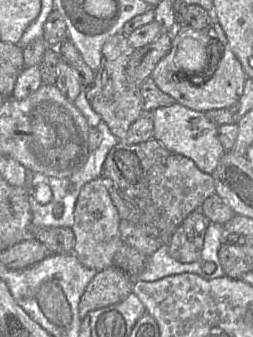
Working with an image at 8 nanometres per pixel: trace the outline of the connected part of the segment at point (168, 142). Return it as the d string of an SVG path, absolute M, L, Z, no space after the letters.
M177 102L156 108L152 115L153 138L161 142L171 153L190 158L201 171L212 174L225 152L218 136L219 125L211 121L204 112L190 109Z

